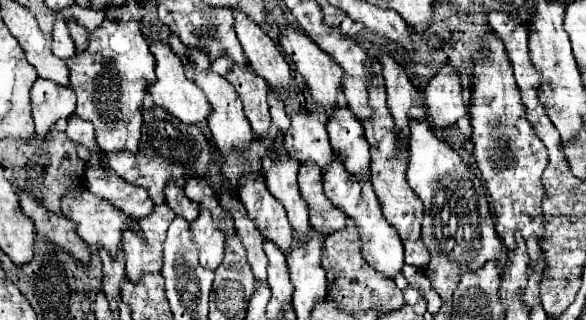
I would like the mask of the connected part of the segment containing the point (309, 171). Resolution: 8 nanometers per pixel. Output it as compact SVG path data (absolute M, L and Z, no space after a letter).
M300 166L298 172L300 194L310 210L310 226L318 232L338 232L346 228L346 218L342 210L336 210L326 198L322 188L322 176L316 166Z

